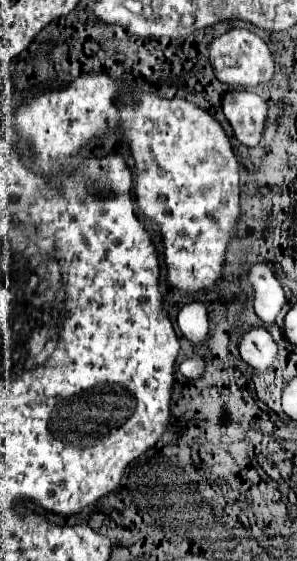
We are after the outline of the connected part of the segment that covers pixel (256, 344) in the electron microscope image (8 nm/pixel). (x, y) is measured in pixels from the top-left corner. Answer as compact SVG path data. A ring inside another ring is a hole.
M252 326L238 340L240 358L252 368L266 370L278 356L278 348L270 336L270 332L262 326Z

